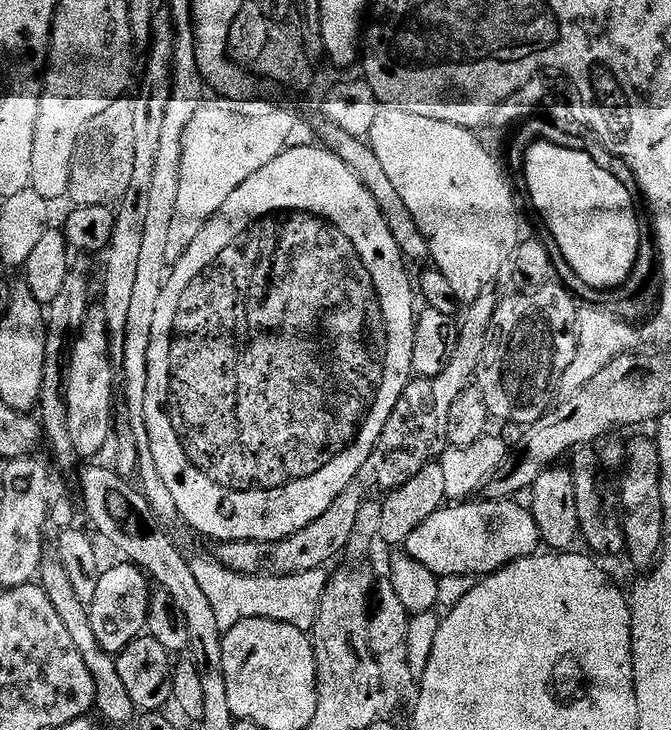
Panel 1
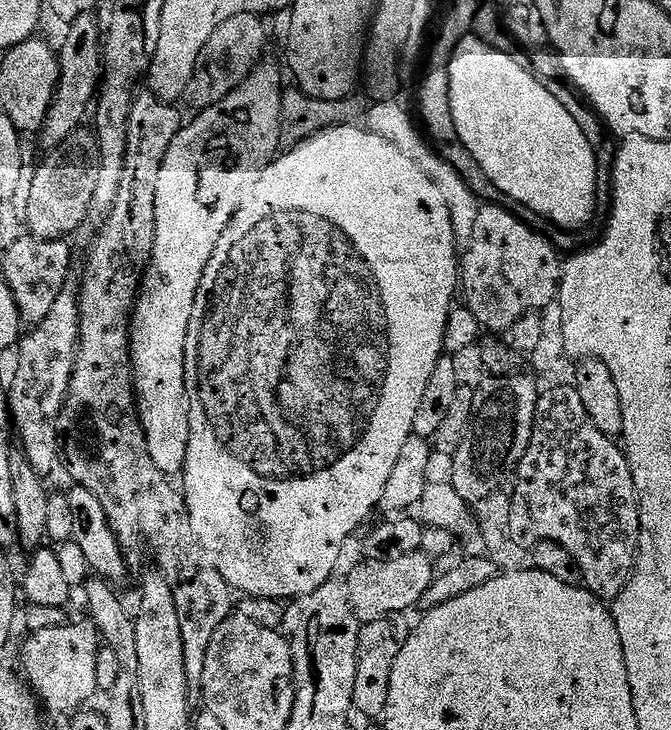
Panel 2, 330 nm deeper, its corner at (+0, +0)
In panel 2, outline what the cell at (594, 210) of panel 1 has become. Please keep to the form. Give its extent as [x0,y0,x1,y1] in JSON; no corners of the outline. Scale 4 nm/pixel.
[448,38,592,224]

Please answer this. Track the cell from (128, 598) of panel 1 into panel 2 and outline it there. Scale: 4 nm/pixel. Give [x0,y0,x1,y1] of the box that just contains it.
[23,622,102,714]

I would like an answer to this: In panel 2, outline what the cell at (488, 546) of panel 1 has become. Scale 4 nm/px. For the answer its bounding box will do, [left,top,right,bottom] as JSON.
[346,551,434,624]

